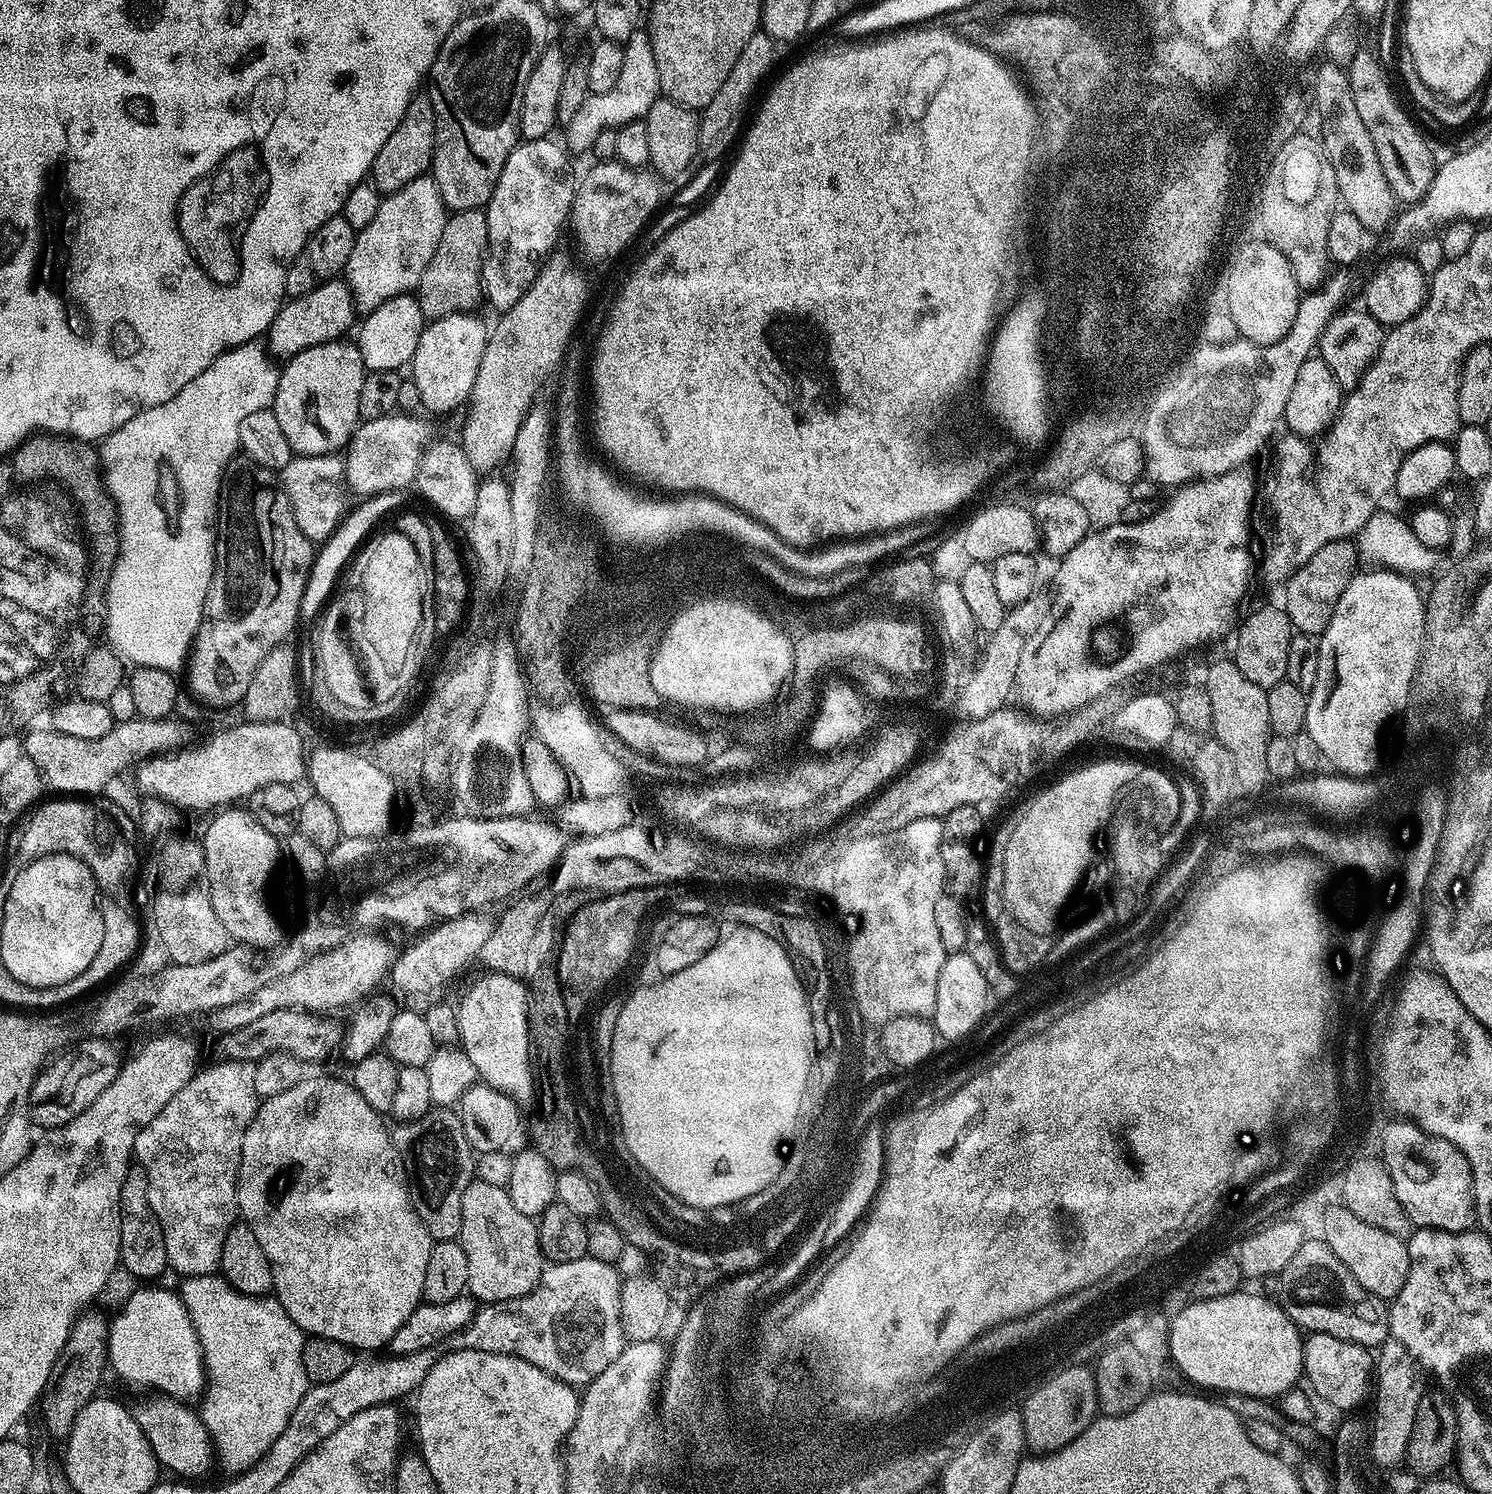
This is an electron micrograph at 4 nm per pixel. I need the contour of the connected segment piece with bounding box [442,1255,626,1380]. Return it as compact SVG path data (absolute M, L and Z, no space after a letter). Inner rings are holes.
M590 1255L578 1258L578 1262L549 1263L530 1294L483 1305L466 1329L443 1341L443 1349L450 1352L476 1349L484 1353L520 1357L547 1376L560 1380L560 1364L544 1362L572 1362L574 1358L580 1358L580 1352L574 1356L572 1348L590 1348L592 1344L600 1344L600 1356L606 1350L604 1354L608 1360L618 1358L625 1348L626 1337L620 1325L621 1283L622 1277L613 1265ZM528 1326L534 1328L530 1344Z

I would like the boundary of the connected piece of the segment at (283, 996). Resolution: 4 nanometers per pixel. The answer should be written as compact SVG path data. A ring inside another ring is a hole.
M355 936L336 948L305 958L294 970L274 977L266 982L266 986L254 990L254 994L246 994L246 998L239 1002L230 1002L230 1006L216 1009L210 1016L216 1033L242 1030L242 1026L250 1026L250 1022L263 1018L265 1014L274 1014L274 1010L302 1008L305 1012L332 1014L335 1008L359 1005L379 989L376 987L380 979L389 975L398 952L384 936Z

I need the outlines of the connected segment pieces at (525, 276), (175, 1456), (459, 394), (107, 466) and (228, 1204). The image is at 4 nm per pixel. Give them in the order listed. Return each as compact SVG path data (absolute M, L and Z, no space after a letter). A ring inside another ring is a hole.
M555 139L524 140L506 158L502 174L494 186L494 194L488 199L488 250L484 258L484 300L503 314L514 306L526 294L526 290L540 273L545 260L548 259L556 239L560 236L560 227L567 225L572 211L572 199L576 193L576 180L571 176L572 168L568 165L569 155L563 147L555 144Z
M148 1394L145 1400L140 1400L136 1405L131 1405L130 1411L133 1418L138 1422L142 1434L146 1434L146 1442L156 1455L156 1463L161 1469L169 1468L177 1472L177 1477L192 1478L198 1476L208 1468L208 1456L213 1453L208 1432L204 1429L199 1415L188 1409L187 1403L181 1402L175 1396L163 1394Z
M459 312L425 323L410 365L410 379L418 386L418 394L422 394L420 407L425 413L452 412L467 405L489 333L477 318L477 315Z
M253 342L231 348L223 352L218 359L210 362L194 382L186 382L170 402L162 402L162 406L154 406L142 410L130 422L126 422L118 430L104 437L98 448L102 479L108 491L108 498L116 508L118 517L118 537L120 540L120 553L116 556L116 564L112 567L112 576L108 579L106 593L106 637L111 649L120 656L120 659L132 666L141 668L157 668L173 674L179 673L185 667L186 661L192 651L192 639L202 618L202 610L206 602L206 594L210 590L210 582L216 565L216 507L220 505L220 485L224 482L224 469L237 455L240 447L240 424L249 414L258 414L263 408L271 409L272 400L276 396L276 387L280 381L280 372L268 366L266 348L263 343Z
M221 1059L221 1064L212 1064L209 1068L201 1067L196 1075L158 1110L158 1114L146 1127L138 1134L136 1139L136 1151L134 1160L139 1167L143 1168L148 1179L148 1197L150 1206L162 1226L162 1234L166 1238L166 1258L168 1259L168 1268L171 1271L181 1272L181 1277L189 1276L211 1276L220 1267L222 1258L222 1242L226 1242L226 1234L231 1230L233 1224L238 1220L238 1209L236 1207L236 1175L240 1173L240 1155L242 1154L242 1138L250 1126L250 1122L256 1117L256 1110L260 1107L261 1097L257 1096L254 1090L254 1070L255 1063L250 1060L229 1060Z

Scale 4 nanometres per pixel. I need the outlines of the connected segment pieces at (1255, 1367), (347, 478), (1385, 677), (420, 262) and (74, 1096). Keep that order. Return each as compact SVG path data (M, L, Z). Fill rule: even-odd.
M1237 1290L1222 1298L1196 1300L1186 1305L1170 1323L1166 1352L1172 1355L1177 1370L1186 1379L1204 1388L1213 1388L1219 1394L1237 1392L1247 1396L1279 1398L1297 1387L1301 1379L1304 1370L1302 1332L1275 1299L1244 1291Z
M391 414L365 420L356 426L356 433L346 445L344 484L349 493L357 492L360 498L377 496L381 492L404 490L416 478L420 458L424 455L424 424L412 414Z
M1387 570L1361 571L1342 590L1334 618L1319 637L1318 679L1308 693L1304 731L1314 738L1321 757L1334 769L1341 764L1346 772L1368 772L1376 764L1376 728L1384 716L1408 704L1408 695L1416 667L1416 648L1420 648L1420 624L1424 620L1425 597L1415 588L1413 581L1399 572Z
M428 174L414 178L402 190L389 192L381 199L370 226L356 233L354 250L350 250L348 265L342 273L357 313L367 314L390 298L407 296L419 289L422 274L430 266L434 250L438 250L445 219L446 209Z
M88 1038L88 1048L84 1048L84 1052L76 1048L80 1060L75 1060L74 1064L69 1059L64 1064L68 1072L64 1071L64 1080L59 1080L60 1088L56 1088L56 1096L48 1096L48 1100L30 1104L30 1120L37 1129L40 1127L44 1128L43 1130L51 1130L69 1124L74 1117L86 1110L86 1106L94 1102L94 1098L102 1094L102 1090L106 1090L106 1086L110 1086L110 1082L114 1082L120 1072L122 1055L120 1056L119 1050L112 1044L115 1043L104 1038Z

